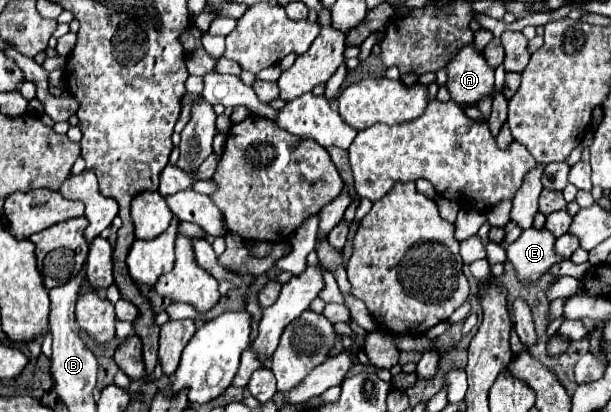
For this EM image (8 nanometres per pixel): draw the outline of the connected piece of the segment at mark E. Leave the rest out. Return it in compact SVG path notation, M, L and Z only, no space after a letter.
M525 229L517 241L505 247L507 259L517 271L517 279L523 285L531 285L541 279L563 257L555 253L555 237L547 229Z

